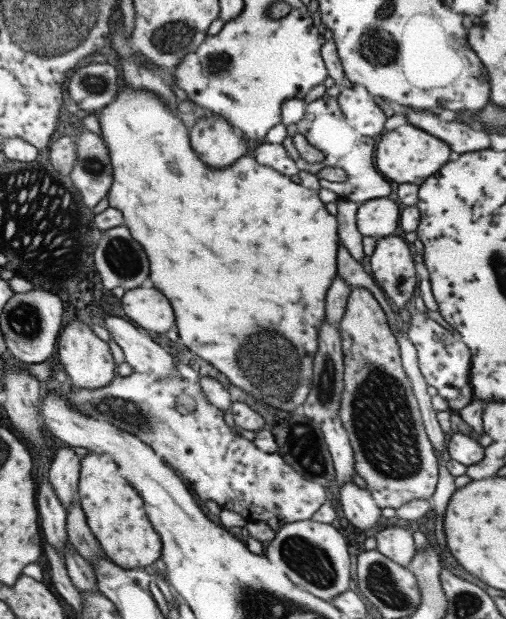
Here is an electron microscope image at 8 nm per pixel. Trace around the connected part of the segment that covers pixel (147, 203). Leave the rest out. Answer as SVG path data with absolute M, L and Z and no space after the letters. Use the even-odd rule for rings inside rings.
M122 77L122 85L119 86L118 92L116 96L101 109L96 111L98 122L100 123L100 132L101 138L104 140L106 146L108 146L108 151L110 151L110 163L112 163L112 186L111 190L108 192L108 202L109 206L112 208L116 208L120 210L123 216L124 225L128 227L130 234L132 234L132 238L136 239L136 242L139 242L142 245L142 248L145 250L146 254L148 254L148 262L150 262L150 272L148 278L148 284L153 286L154 288L158 288L160 292L170 301L172 305L174 314L175 314L175 324L178 327L178 336L179 340L188 350L192 350L200 356L200 358L204 358L206 362L210 362L216 370L220 370L222 374L226 375L229 382L232 382L234 386L238 386L242 390L246 391L248 394L254 396L258 400L266 403L267 405L272 405L280 410L286 411L297 411L300 410L304 402L308 398L308 393L310 392L312 381L313 381L313 360L315 357L316 349L318 348L318 337L319 337L319 326L322 324L322 321L325 319L325 300L328 288L330 288L330 284L332 284L333 278L337 273L337 253L338 253L338 242L339 236L337 233L338 223L336 217L331 213L326 211L325 203L322 202L319 198L319 194L317 192L308 190L308 188L304 188L300 183L292 182L291 177L274 170L273 168L266 167L261 165L254 157L252 156L242 156L240 160L234 162L234 165L228 166L228 168L224 168L224 170L214 170L214 168L208 168L208 166L204 166L204 162L200 162L200 158L196 156L196 152L192 150L192 145L190 145L190 136L188 136L188 130L186 130L186 126L182 124L182 120L176 117L177 114L174 114L170 108L168 108L168 104L166 102L162 102L156 94L152 94L152 92L148 92L148 90L132 90L132 88L128 88L128 86L123 85L123 77ZM258 334L270 334L272 336L272 340L254 340L254 336L258 336Z

